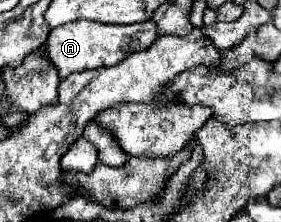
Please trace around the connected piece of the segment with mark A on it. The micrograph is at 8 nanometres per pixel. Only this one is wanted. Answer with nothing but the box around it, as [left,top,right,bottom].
[43,21,157,77]

